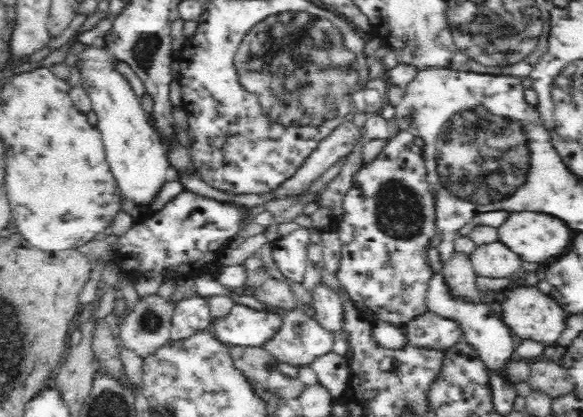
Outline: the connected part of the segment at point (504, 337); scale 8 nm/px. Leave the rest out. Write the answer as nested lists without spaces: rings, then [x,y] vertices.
[[[442,272],[440,274],[434,274],[430,278],[426,294],[426,305],[428,311],[432,311],[434,314],[441,316],[441,318],[456,322],[460,331],[463,333],[462,340],[478,351],[480,358],[484,362],[484,366],[490,368],[490,370],[494,370],[496,375],[500,375],[506,383],[516,386],[504,374],[504,370],[510,364],[510,358],[512,358],[512,354],[515,351],[513,333],[502,321],[502,318],[498,318],[501,317],[498,315],[498,312],[492,310],[488,304],[483,304],[483,302],[466,301],[460,299],[460,297],[456,297],[456,295],[452,294],[450,285],[446,285]]]

